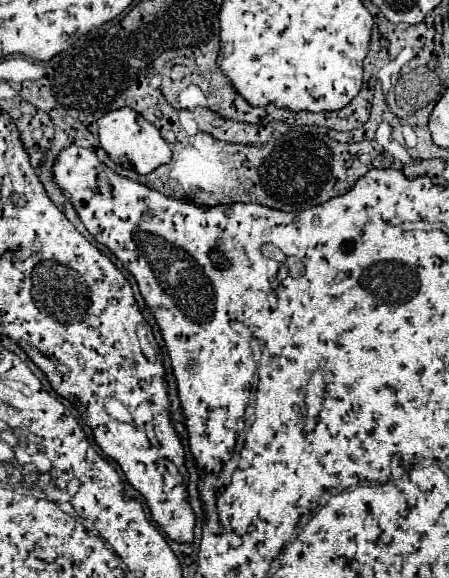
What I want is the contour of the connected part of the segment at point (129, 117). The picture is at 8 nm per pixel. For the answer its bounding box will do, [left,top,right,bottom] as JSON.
[97,106,171,174]

